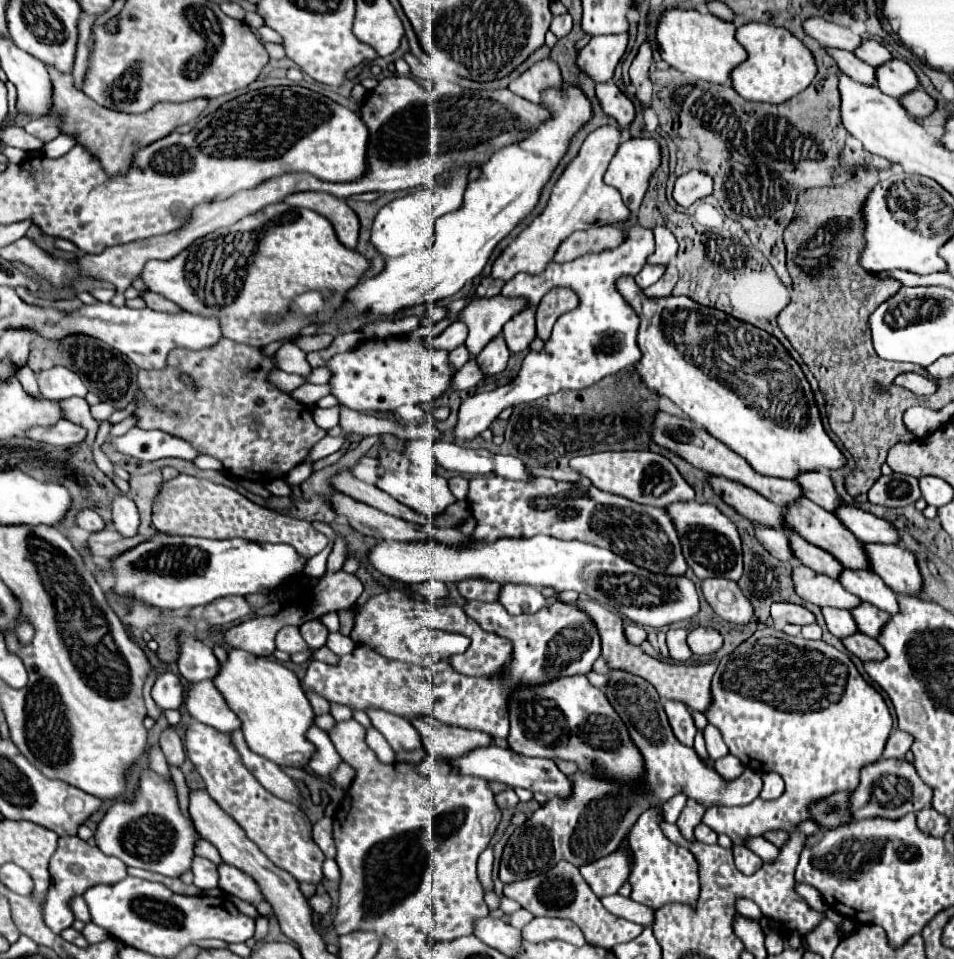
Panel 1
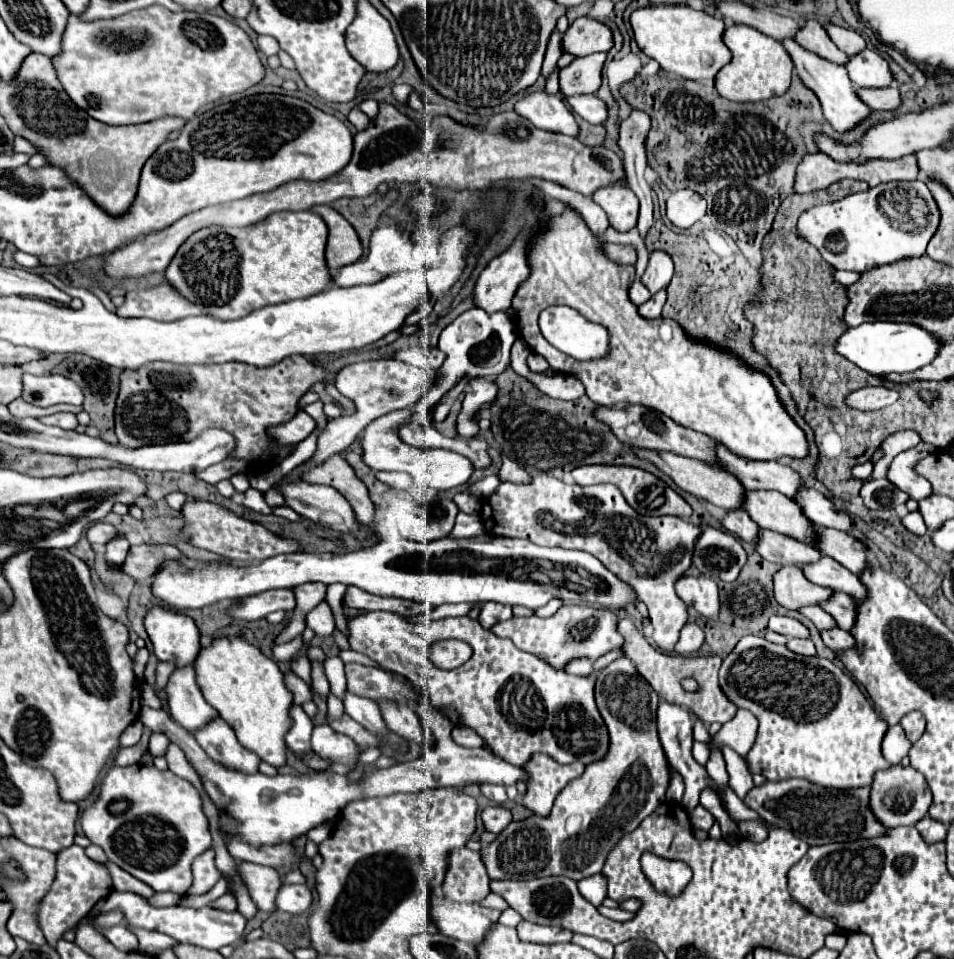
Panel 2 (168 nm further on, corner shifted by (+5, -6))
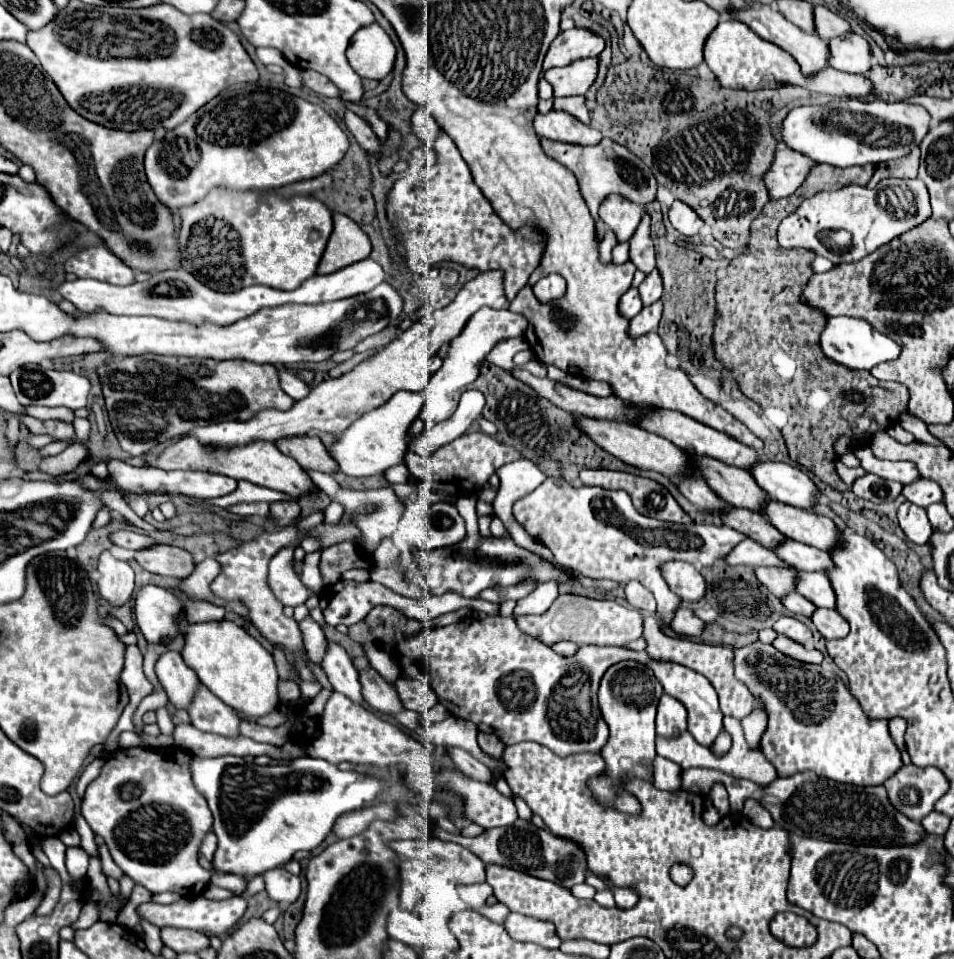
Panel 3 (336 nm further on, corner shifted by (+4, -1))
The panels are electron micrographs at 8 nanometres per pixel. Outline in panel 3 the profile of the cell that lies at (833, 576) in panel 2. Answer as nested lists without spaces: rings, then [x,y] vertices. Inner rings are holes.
[[[783,540],[781,544],[775,546],[773,550],[781,560],[789,562],[795,570],[805,570],[805,572],[825,572],[827,566],[831,566],[831,558],[827,552],[807,546],[797,540]]]

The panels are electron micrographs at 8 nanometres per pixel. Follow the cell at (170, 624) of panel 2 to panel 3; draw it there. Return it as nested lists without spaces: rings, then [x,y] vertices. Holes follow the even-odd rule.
[[[143,586],[135,598],[135,620],[147,642],[167,642],[179,630],[175,614],[181,610],[181,602],[159,586]]]

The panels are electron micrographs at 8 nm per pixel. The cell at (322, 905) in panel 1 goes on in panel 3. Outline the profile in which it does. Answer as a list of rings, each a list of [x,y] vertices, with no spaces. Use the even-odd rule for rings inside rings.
[[[273,868],[265,878],[265,890],[277,904],[293,904],[301,894],[301,880],[299,876],[293,876],[285,868]]]

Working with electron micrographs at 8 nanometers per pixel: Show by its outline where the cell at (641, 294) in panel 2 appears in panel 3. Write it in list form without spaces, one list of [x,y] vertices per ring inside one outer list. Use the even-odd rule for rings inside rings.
[[[635,288],[627,290],[621,300],[619,300],[619,314],[625,318],[625,320],[633,320],[641,310],[641,302],[639,302],[639,292]]]

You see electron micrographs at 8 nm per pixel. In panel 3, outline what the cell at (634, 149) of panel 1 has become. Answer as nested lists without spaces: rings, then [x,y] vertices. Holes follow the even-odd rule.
[[[611,194],[609,198],[603,200],[599,208],[599,216],[613,230],[617,242],[621,244],[621,242],[627,242],[635,234],[643,218],[643,212],[639,206],[635,206],[633,202],[627,202],[623,196]]]

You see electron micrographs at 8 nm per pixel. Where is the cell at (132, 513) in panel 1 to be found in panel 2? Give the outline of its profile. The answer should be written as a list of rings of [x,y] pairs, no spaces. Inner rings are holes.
[[[118,533],[114,539],[110,539],[106,543],[106,563],[110,567],[118,567],[122,563],[122,559],[126,559],[128,547],[130,547],[130,543],[128,543],[126,535]]]

